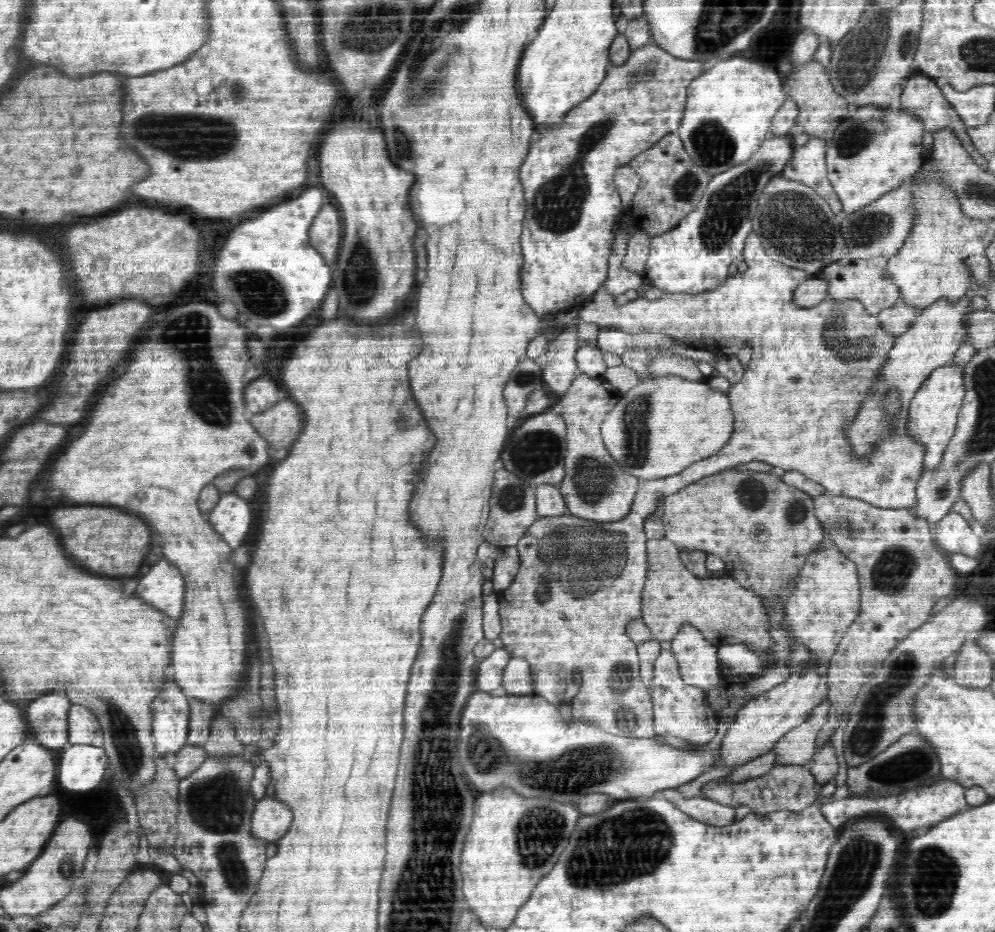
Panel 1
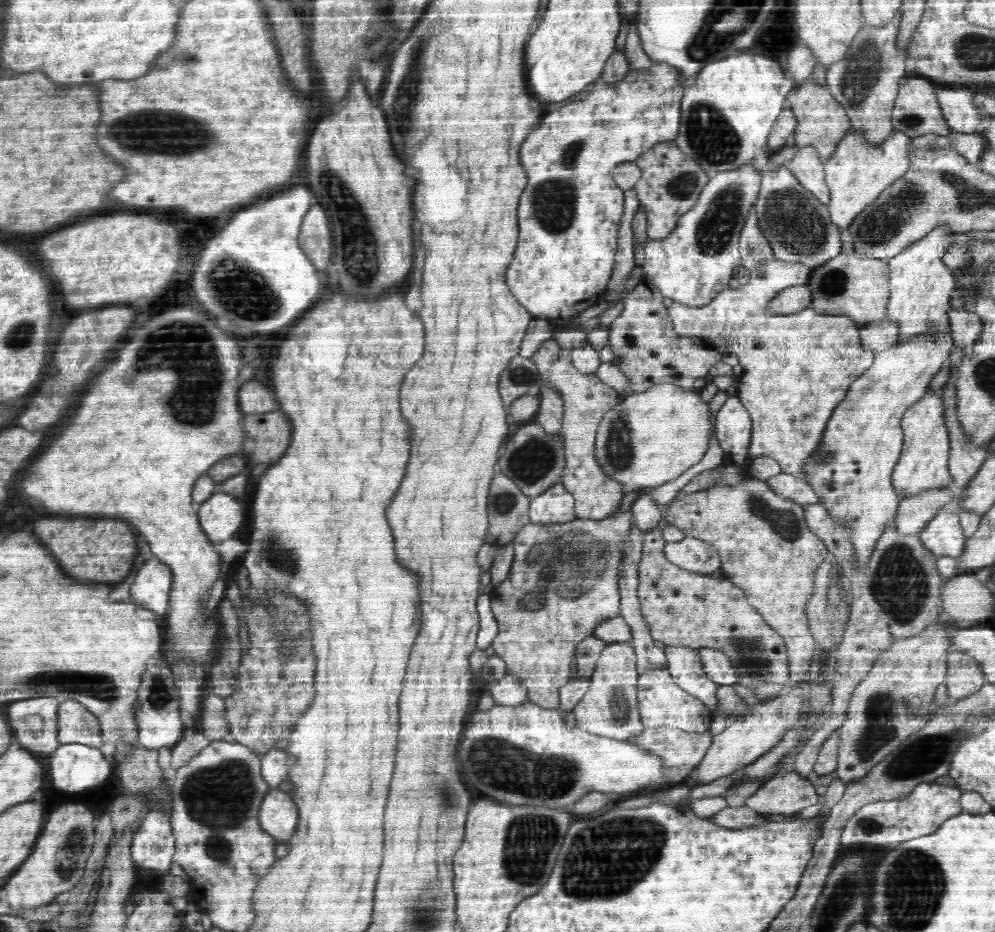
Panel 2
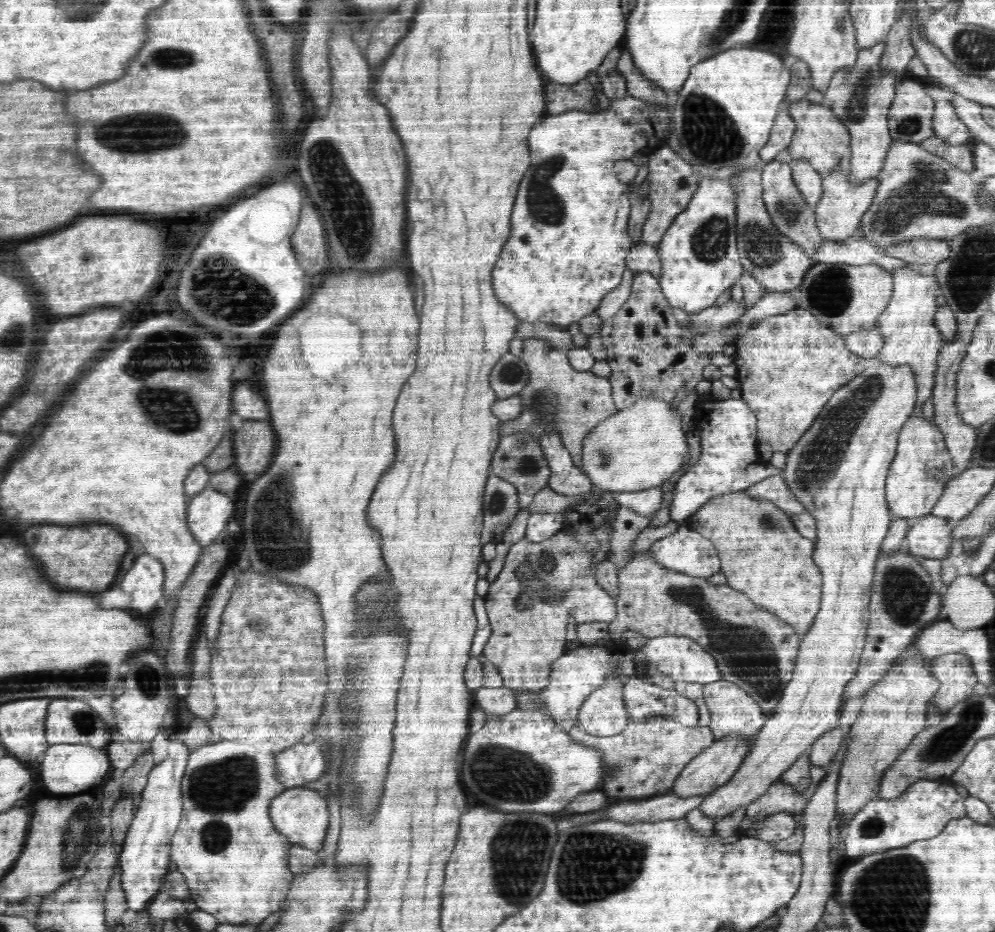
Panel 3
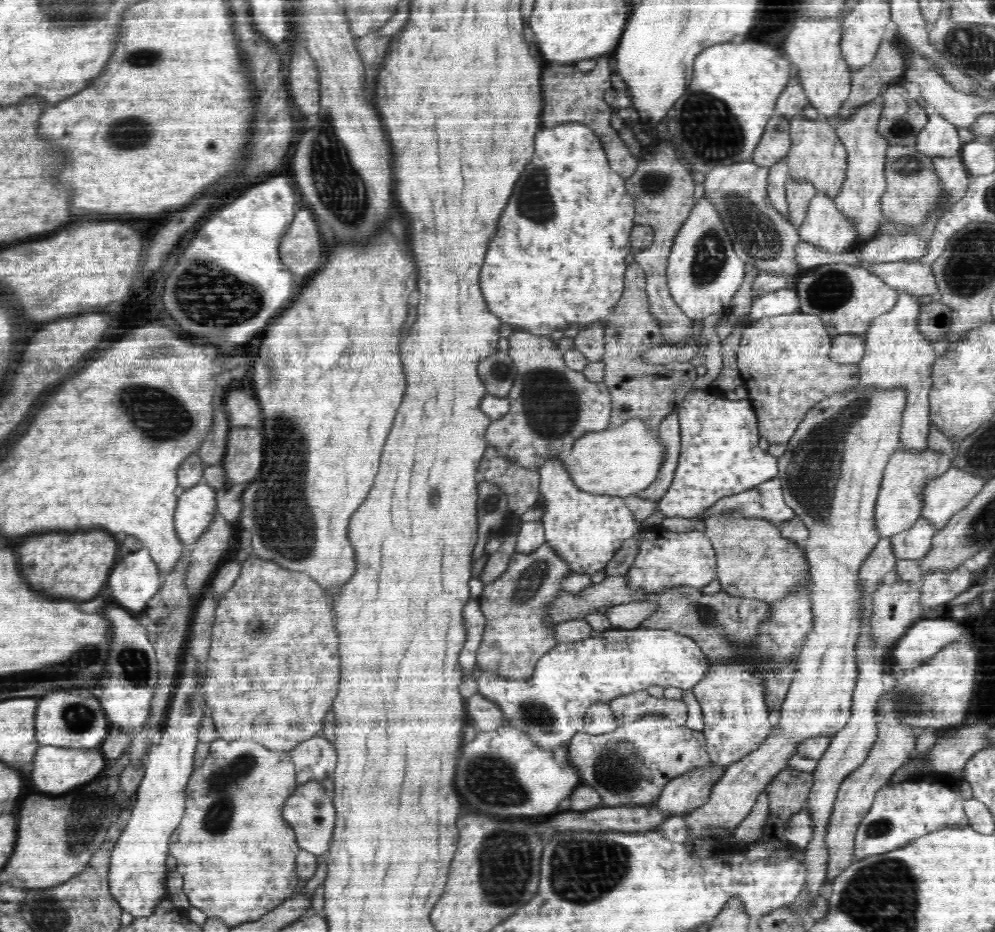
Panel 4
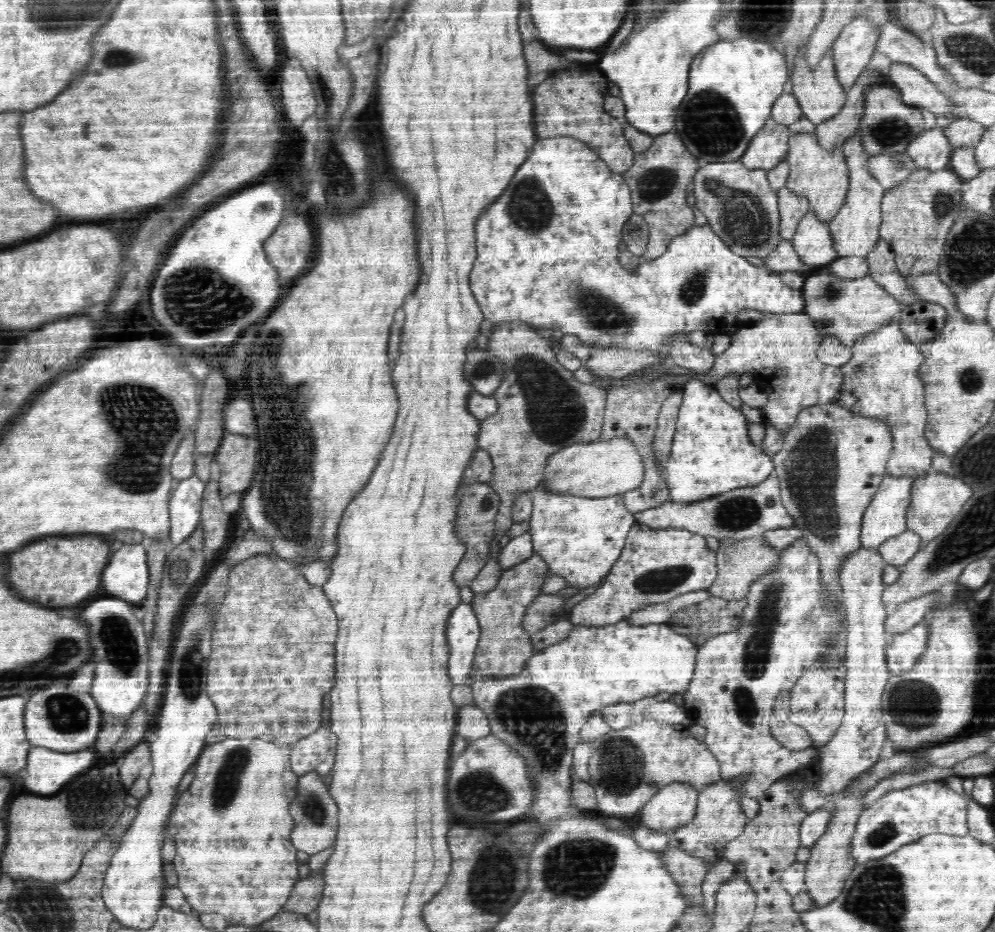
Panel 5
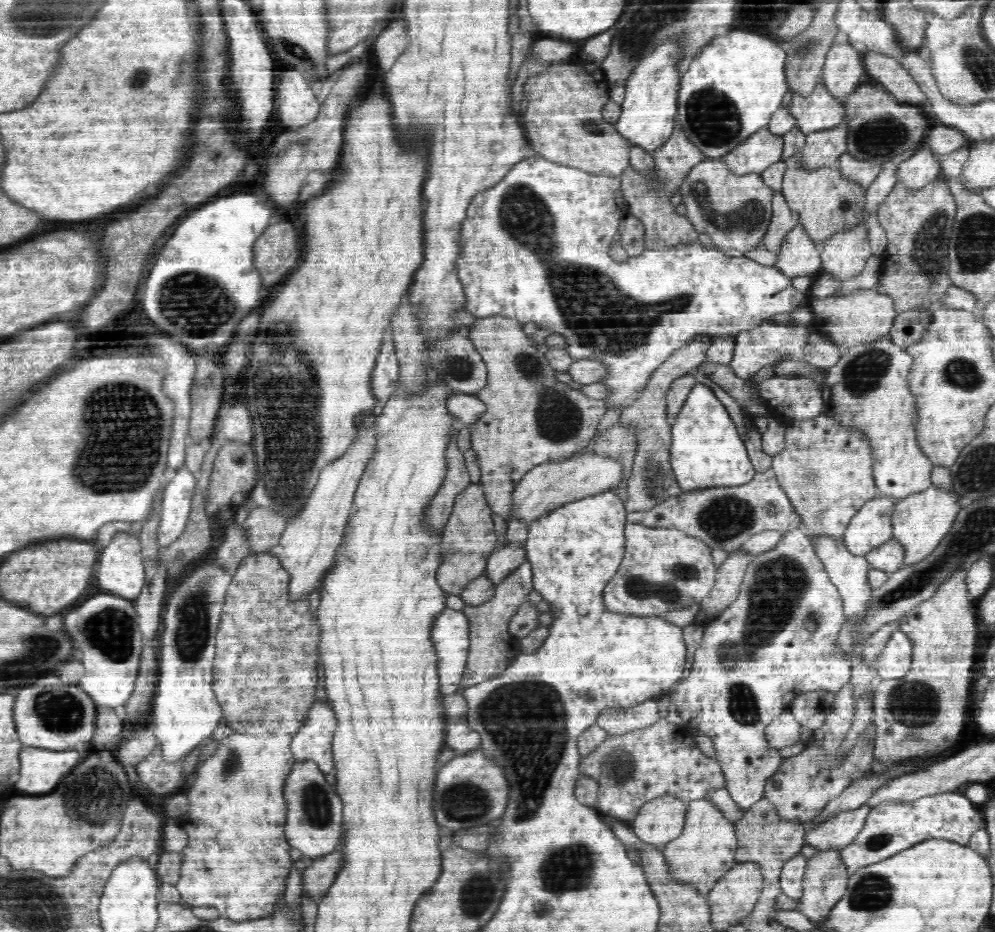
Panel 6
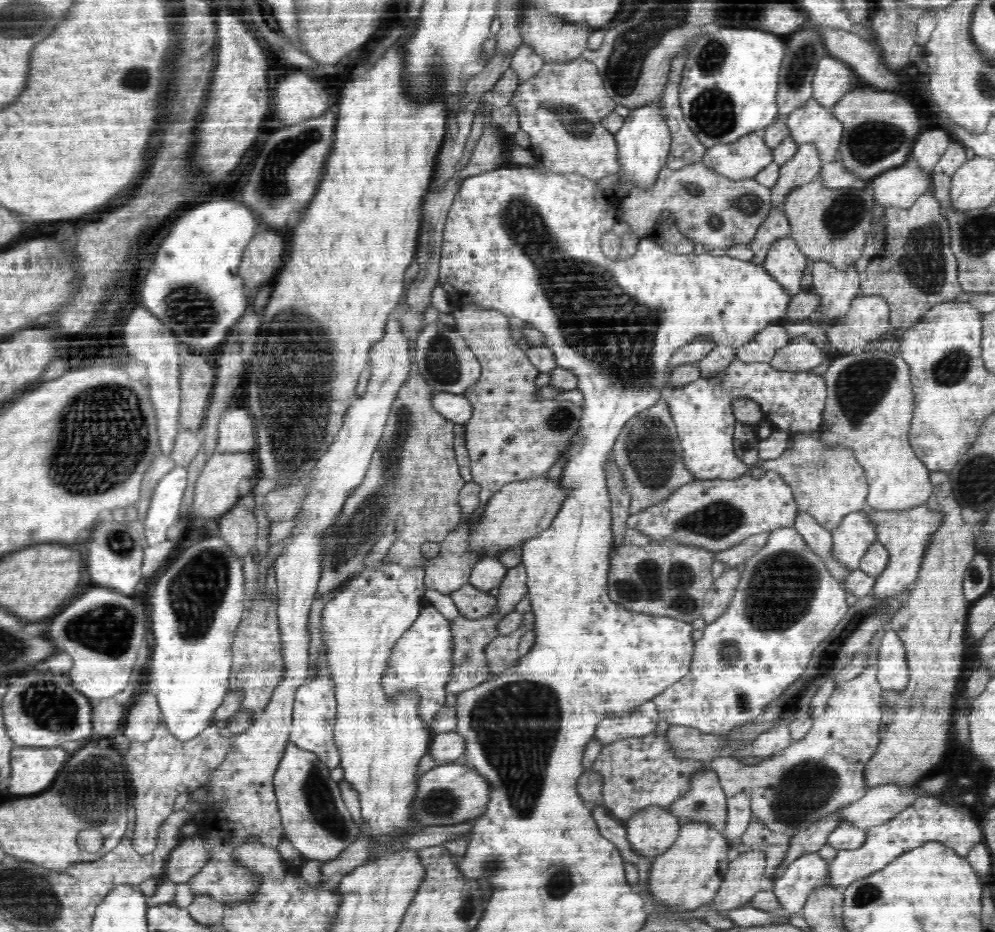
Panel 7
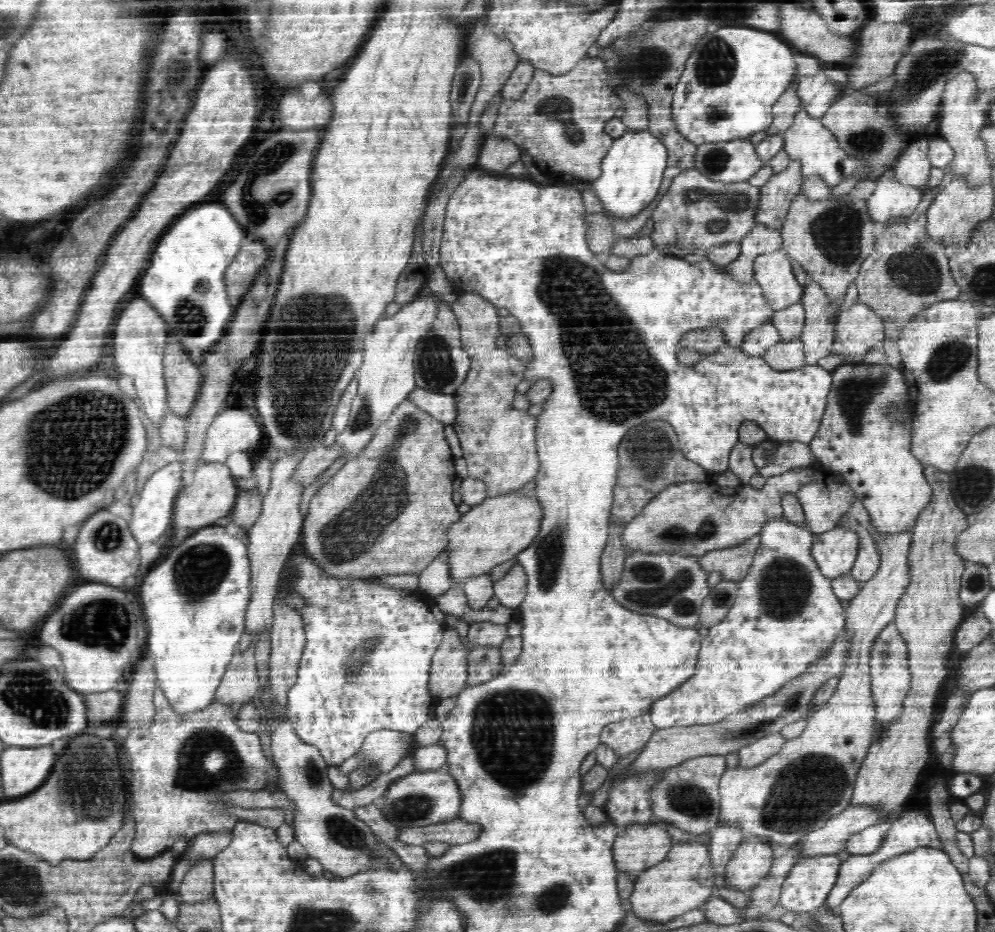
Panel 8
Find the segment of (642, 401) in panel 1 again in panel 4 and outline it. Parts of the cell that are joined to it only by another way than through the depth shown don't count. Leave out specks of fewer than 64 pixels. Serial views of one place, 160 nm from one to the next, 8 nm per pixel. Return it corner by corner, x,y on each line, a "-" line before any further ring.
632,418
624,424
614,425
612,428
601,429
600,432
589,432
581,436
576,440
575,447
572,448
571,452
561,457
561,462
576,488
590,494
627,497
651,486
668,455
669,450
660,437
658,429
648,427
643,418

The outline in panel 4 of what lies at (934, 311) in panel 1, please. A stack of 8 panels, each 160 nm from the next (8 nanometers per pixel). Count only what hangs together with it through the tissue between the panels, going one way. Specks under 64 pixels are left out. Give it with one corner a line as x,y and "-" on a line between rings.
856,386
846,393
834,393
806,412
807,417
795,430
786,444
786,452
777,458
778,478
782,481
784,500
794,509
808,528
808,538
802,545
809,563
812,603
812,629
805,634
804,644
796,660
796,672
789,685
784,704
780,708
780,720
769,730
760,748
741,757
726,768
714,786
708,802
684,816
688,834
694,840
720,838
727,841
752,810
758,795
766,790
775,776
783,771
788,762
798,754
798,746
815,737
832,737
842,730
851,716
853,690
859,666
855,648
858,646
862,627
862,601
866,585
860,579
860,568
879,542
875,504
889,459
900,450
899,436
902,416
907,404
907,390
892,388
876,389
872,386

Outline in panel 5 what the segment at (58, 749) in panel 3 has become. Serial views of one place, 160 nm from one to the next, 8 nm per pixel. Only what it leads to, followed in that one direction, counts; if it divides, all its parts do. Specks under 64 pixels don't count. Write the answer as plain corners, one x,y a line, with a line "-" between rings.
31,747
24,786
36,794
58,792
62,784
90,771
98,760
102,759
94,749
64,753
51,748

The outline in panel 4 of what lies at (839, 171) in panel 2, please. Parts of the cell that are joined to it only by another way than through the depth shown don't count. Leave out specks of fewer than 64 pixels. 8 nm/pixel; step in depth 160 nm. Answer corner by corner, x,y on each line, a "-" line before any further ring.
818,193
810,201
807,215
797,228
804,242
824,252
840,254
855,245
856,231
828,194

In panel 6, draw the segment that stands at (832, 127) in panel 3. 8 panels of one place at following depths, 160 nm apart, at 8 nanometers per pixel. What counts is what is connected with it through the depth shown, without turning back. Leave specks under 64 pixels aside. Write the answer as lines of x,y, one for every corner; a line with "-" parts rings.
800,156
785,160
786,170
780,192
788,206
799,213
803,225
820,247
833,233
853,227
861,217
866,202
866,188
842,175
838,165
828,164
818,169
800,168

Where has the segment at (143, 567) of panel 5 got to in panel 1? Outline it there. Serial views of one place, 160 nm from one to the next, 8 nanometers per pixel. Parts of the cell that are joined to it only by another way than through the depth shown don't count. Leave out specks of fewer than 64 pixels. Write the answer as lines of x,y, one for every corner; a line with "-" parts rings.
158,560
140,579
135,591
147,604
155,605
173,619
179,619
186,602
186,579
168,560

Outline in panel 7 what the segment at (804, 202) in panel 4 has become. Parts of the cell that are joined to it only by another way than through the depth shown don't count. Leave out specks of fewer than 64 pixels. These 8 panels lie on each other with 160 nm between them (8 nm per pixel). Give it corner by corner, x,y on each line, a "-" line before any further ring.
778,205
772,206
767,219
759,226
755,237
748,244
754,252
751,263
762,264
771,246
778,240
788,237
790,233
791,223
785,216
784,210

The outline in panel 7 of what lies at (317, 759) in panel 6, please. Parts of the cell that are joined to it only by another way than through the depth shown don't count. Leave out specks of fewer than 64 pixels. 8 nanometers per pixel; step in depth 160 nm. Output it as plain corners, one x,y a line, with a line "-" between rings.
322,652
320,664
316,668
316,676
299,686
295,692
293,704
293,721
289,740
293,746
300,747
301,750
313,752
321,762
330,770
340,767
340,753
336,752
336,742
334,742
334,727
336,722
336,700
334,700
334,688
324,680
324,670
326,658

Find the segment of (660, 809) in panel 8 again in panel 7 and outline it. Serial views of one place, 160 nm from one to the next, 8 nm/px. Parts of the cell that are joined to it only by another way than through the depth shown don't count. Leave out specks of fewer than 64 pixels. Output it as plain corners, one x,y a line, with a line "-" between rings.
708,764
707,770
692,776
692,790
680,800
669,804
668,811
674,813
680,822
698,819
723,832
727,826
727,802
718,775

